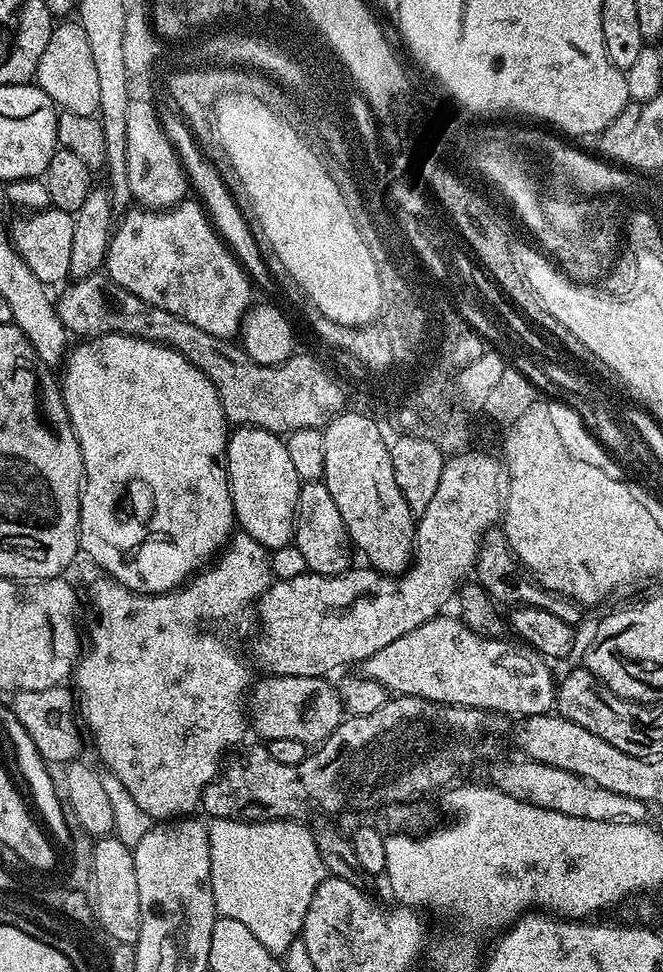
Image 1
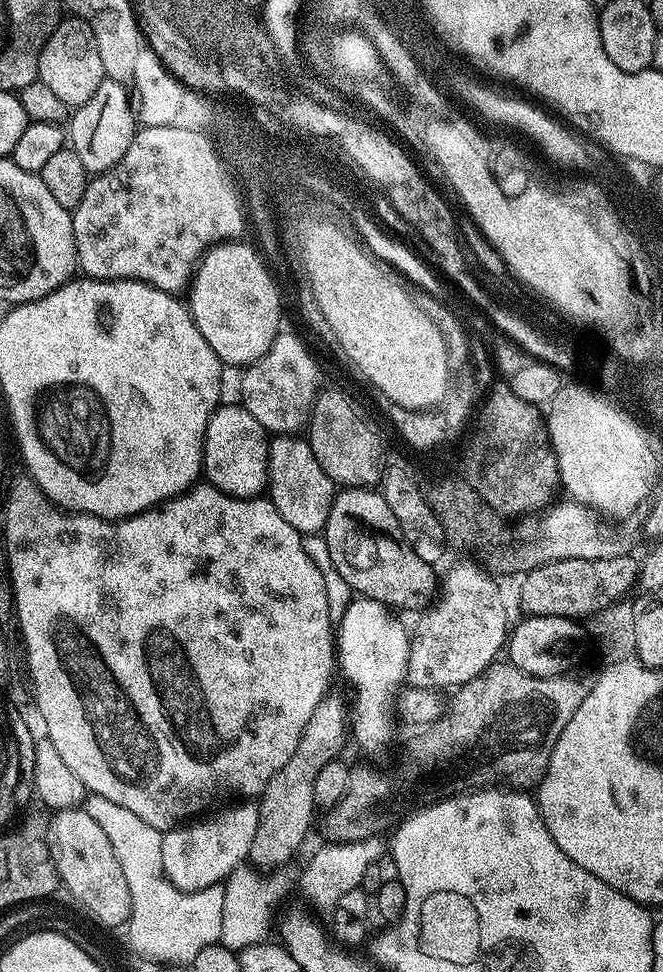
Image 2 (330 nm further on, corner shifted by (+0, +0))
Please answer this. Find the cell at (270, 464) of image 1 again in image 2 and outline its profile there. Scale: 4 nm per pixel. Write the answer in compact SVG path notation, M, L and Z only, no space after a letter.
M221 403L212 411L204 435L202 476L231 496L248 500L259 496L268 486L268 442L263 426L239 403Z

